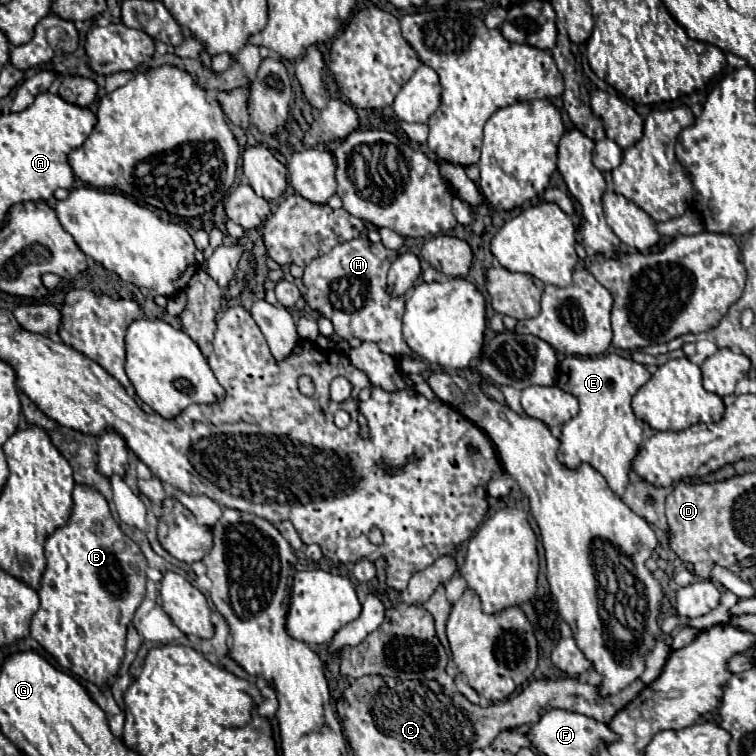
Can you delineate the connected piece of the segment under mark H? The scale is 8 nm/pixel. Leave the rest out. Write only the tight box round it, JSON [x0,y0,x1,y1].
[303,238,411,358]

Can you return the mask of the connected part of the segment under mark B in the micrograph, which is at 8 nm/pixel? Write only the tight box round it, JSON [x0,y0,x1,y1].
[31,484,147,684]

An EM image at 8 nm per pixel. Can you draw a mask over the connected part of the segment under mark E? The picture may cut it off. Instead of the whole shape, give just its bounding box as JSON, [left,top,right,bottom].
[557,354,651,496]

